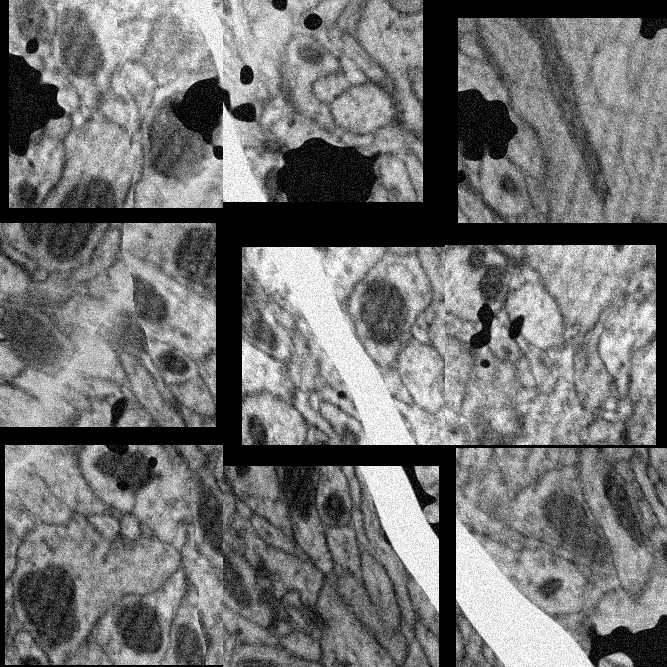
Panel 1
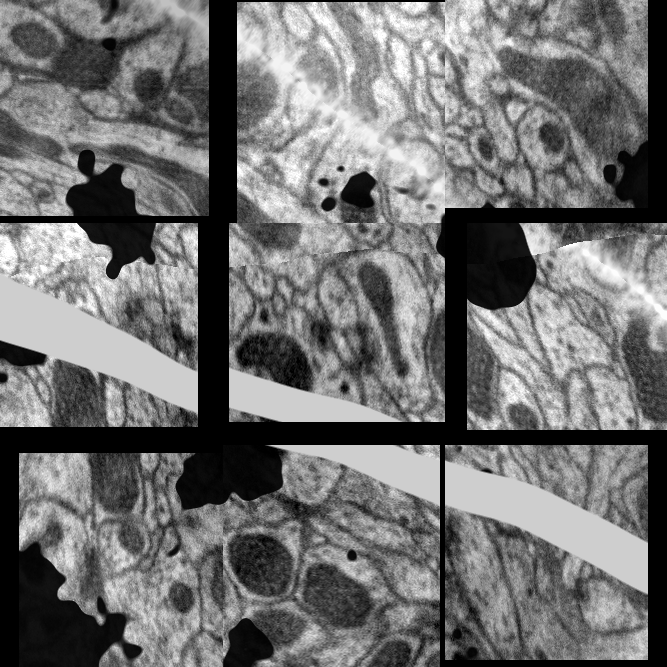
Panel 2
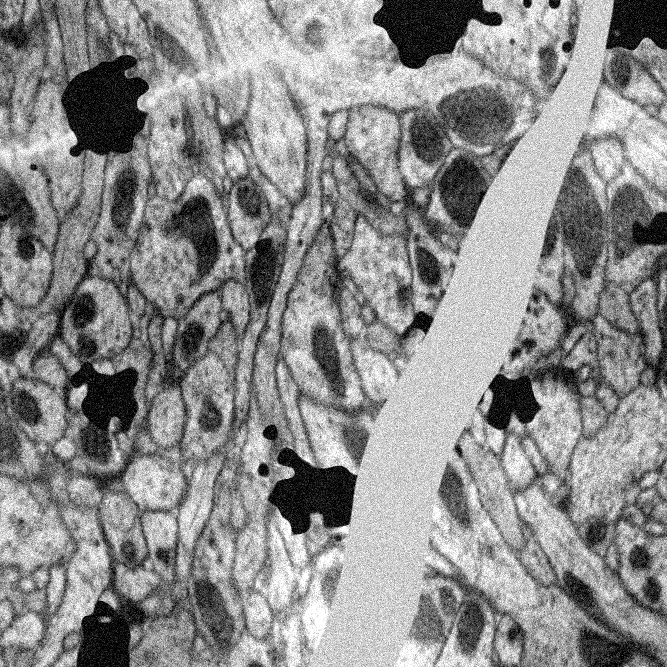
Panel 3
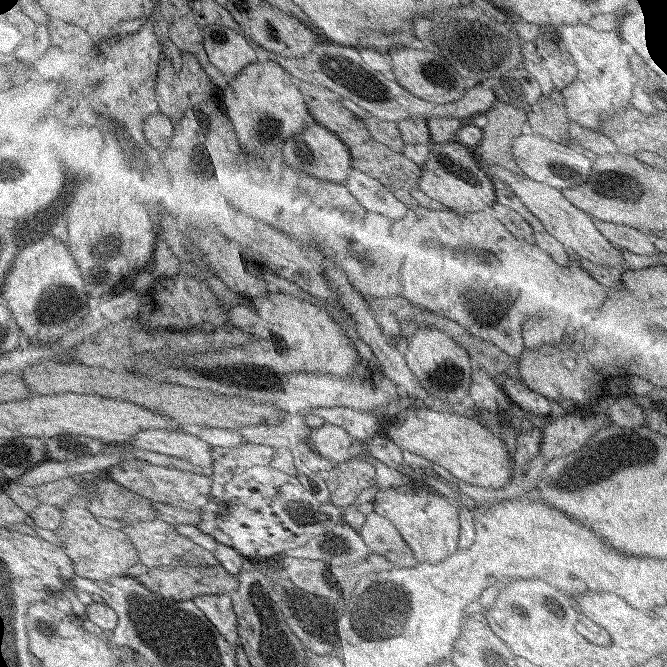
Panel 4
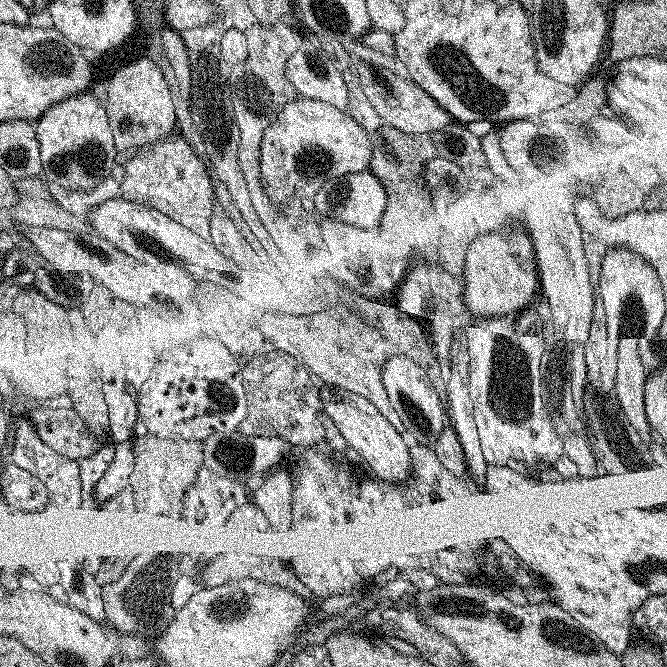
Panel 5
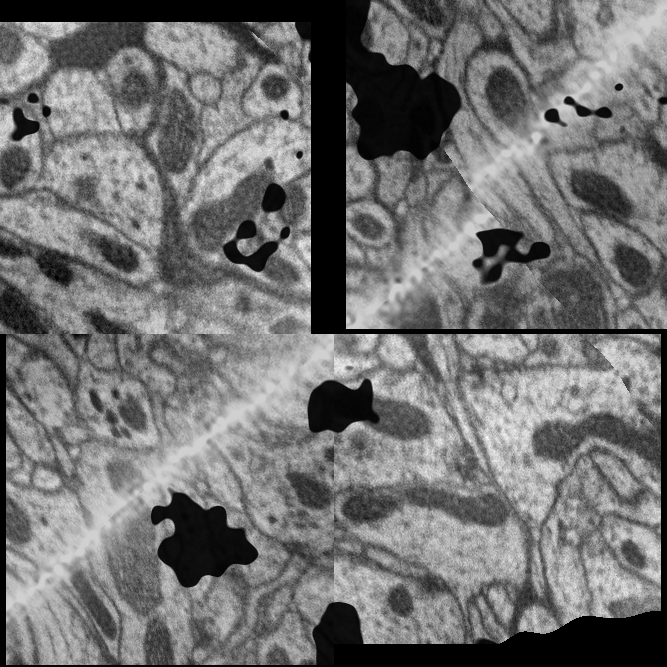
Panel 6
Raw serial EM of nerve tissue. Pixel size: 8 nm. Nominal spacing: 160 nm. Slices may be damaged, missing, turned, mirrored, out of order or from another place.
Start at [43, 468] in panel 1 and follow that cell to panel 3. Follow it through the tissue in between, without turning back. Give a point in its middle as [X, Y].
[636, 438]

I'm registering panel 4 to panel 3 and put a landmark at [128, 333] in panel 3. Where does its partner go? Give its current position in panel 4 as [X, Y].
[419, 178]

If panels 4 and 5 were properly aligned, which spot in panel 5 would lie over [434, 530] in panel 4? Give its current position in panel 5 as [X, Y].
[335, 564]

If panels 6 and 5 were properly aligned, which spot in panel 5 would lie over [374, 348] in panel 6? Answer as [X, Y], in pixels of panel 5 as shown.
[431, 427]

